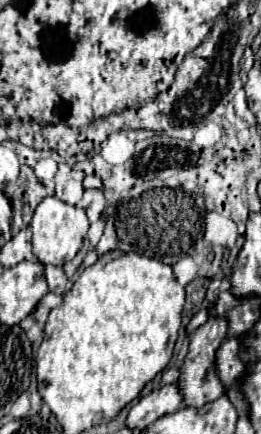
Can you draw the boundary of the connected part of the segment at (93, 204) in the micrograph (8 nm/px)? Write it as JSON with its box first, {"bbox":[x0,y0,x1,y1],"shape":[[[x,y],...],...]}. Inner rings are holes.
{"bbox":[76,190,104,222],"shape":[[[84,190],[82,200],[76,204],[78,208],[82,208],[88,214],[90,222],[96,222],[104,210],[104,194],[102,190]]]}

